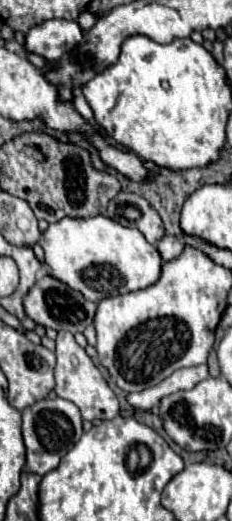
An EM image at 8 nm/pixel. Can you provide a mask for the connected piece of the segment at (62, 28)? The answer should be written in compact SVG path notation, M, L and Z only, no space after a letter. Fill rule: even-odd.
M47 20L25 36L25 48L47 60L61 60L77 44L81 44L83 32L77 22L69 20Z

